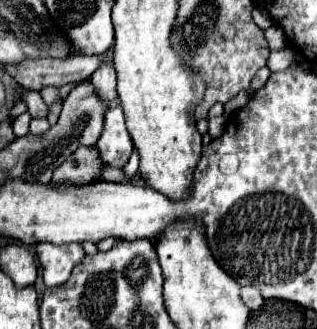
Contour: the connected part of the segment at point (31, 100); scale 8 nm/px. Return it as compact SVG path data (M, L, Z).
M23 91L21 101L27 103L27 109L29 109L31 117L45 117L47 115L47 105L43 103L39 91Z

